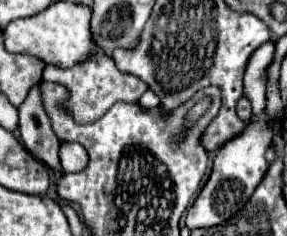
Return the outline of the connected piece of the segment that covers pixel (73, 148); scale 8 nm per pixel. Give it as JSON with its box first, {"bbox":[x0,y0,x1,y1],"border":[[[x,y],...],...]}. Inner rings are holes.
{"bbox":[59,141,87,173],"border":[[[63,141],[61,143],[61,149],[59,149],[59,159],[61,159],[61,165],[63,165],[63,173],[77,173],[81,169],[87,167],[87,151],[83,145],[79,143],[69,143],[69,141]]]}

